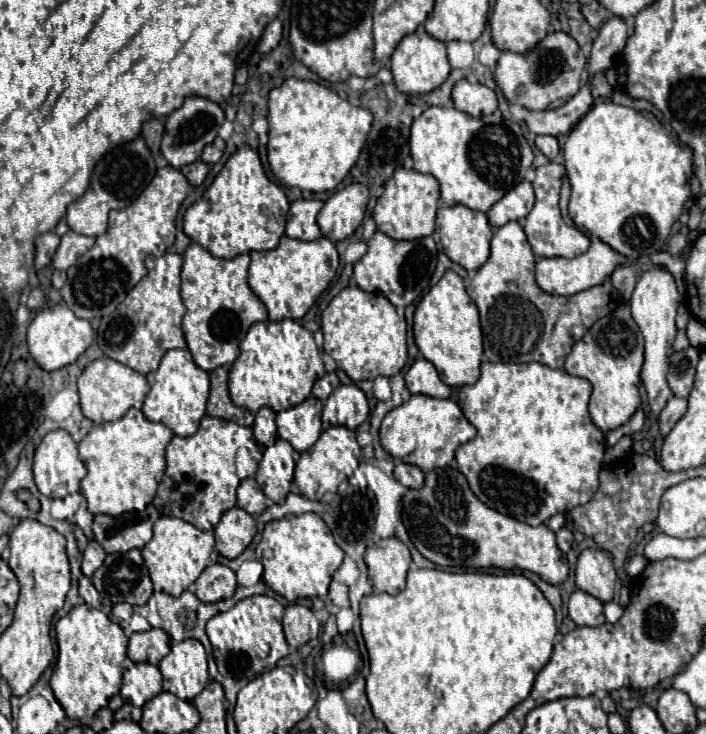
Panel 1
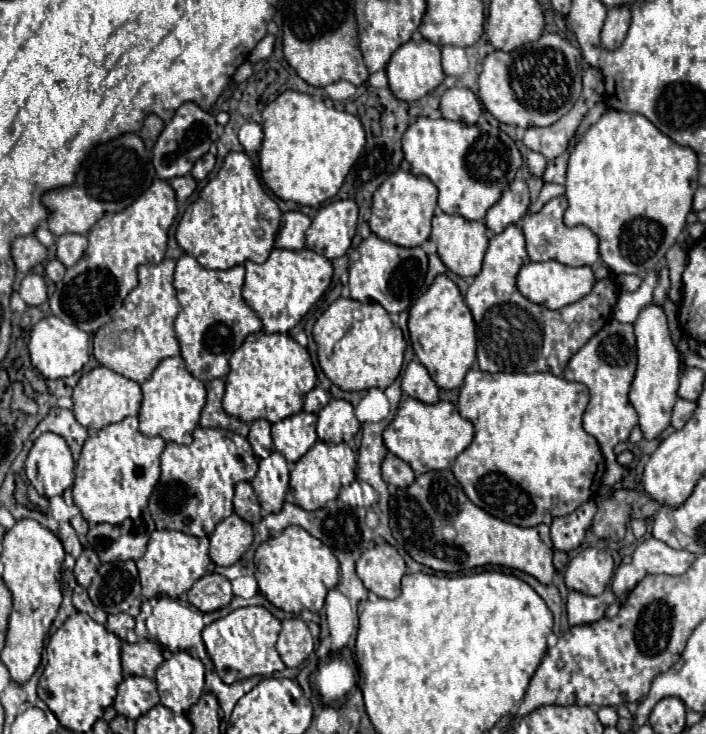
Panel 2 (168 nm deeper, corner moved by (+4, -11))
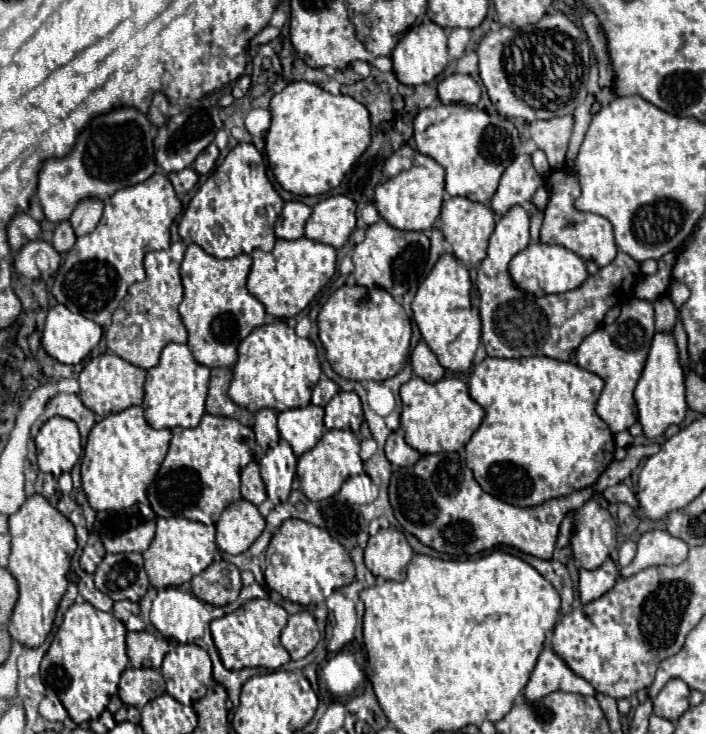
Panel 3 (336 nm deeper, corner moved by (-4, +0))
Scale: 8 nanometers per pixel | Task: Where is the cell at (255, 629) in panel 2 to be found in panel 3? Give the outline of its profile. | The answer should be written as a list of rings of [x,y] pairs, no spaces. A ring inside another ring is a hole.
[[[250,599],[234,613],[228,613],[220,619],[214,619],[212,639],[220,653],[220,659],[226,669],[242,669],[242,667],[264,667],[276,669],[290,661],[288,651],[280,643],[280,633],[288,621],[288,613],[270,599]]]

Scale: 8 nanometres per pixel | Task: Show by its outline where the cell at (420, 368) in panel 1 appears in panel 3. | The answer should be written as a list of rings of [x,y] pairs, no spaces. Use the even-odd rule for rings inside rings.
[[[420,341],[418,347],[412,351],[410,361],[412,361],[414,375],[420,377],[420,379],[424,379],[426,383],[432,383],[432,385],[434,385],[434,383],[438,383],[438,381],[444,377],[444,373],[446,373],[446,369],[438,363],[436,355],[430,351],[430,347],[428,347],[424,341]]]

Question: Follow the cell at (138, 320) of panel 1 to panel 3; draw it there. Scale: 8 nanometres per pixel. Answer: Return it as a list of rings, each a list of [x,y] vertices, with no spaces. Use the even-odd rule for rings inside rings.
[[[172,243],[166,251],[150,251],[144,257],[146,279],[130,285],[128,295],[112,315],[112,325],[106,329],[108,349],[122,357],[124,361],[152,369],[160,361],[160,353],[166,343],[186,343],[188,333],[178,315],[178,305],[182,301],[182,281],[180,281],[180,263],[186,251],[186,243]]]

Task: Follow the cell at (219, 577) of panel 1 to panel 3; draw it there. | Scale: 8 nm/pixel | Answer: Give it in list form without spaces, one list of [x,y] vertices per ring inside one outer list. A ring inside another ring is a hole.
[[[218,561],[192,579],[192,593],[210,605],[226,605],[236,601],[242,589],[240,571],[236,565]]]

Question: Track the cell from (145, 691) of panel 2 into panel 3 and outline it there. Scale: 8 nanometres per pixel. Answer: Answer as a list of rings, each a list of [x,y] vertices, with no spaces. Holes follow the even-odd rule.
[[[128,667],[118,685],[118,695],[126,705],[142,709],[148,701],[166,693],[166,683],[156,669],[134,669]]]

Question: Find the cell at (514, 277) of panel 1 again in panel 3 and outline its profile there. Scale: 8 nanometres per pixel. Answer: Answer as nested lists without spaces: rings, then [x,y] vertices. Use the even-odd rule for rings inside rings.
[[[512,207],[498,219],[490,237],[488,257],[478,267],[476,287],[480,291],[480,319],[482,319],[482,343],[490,357],[550,357],[556,361],[572,361],[578,345],[594,333],[604,315],[614,303],[632,293],[632,287],[642,277],[638,263],[626,253],[618,251],[616,259],[602,267],[596,275],[590,275],[578,289],[560,295],[536,297],[516,287],[508,273],[508,263],[516,253],[530,243],[530,219],[522,207]]]

